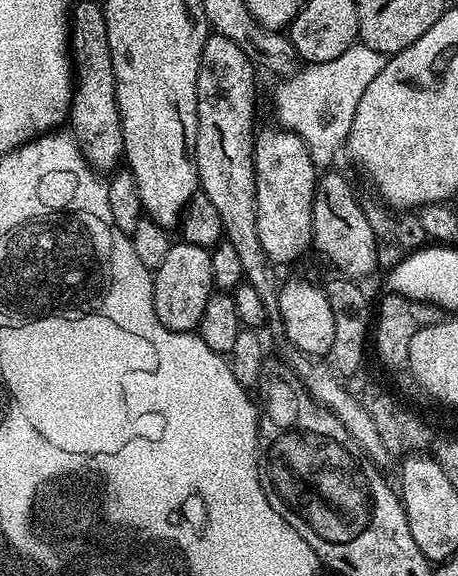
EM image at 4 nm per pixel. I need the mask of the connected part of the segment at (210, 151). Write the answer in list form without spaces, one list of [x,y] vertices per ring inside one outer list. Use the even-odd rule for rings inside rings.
[[[219,34],[209,35],[202,50],[202,62],[198,70],[198,130],[196,142],[197,178],[199,191],[214,207],[222,218],[224,240],[232,244],[244,271],[243,279],[262,294],[262,306],[266,307],[267,327],[279,331],[282,326],[280,294],[277,265],[262,250],[262,241],[258,239],[258,202],[256,201],[256,73],[258,68],[242,47],[230,38]]]

